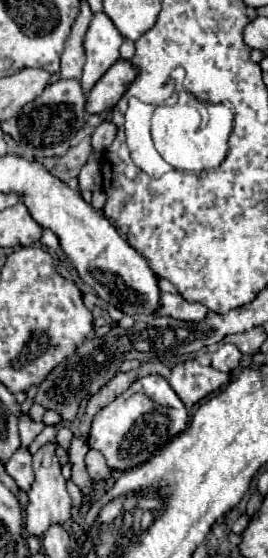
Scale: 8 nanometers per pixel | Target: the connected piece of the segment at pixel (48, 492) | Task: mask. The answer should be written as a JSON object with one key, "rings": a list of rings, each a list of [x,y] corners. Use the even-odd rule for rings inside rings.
{"rings":[[[46,443],[44,447],[38,449],[38,453],[34,455],[34,483],[28,491],[28,507],[26,507],[26,531],[34,537],[42,537],[42,533],[46,533],[46,529],[50,525],[62,525],[70,519],[70,511],[72,511],[72,501],[70,495],[66,491],[66,479],[60,473],[60,463],[58,457],[54,453],[56,445],[54,443]]]}

